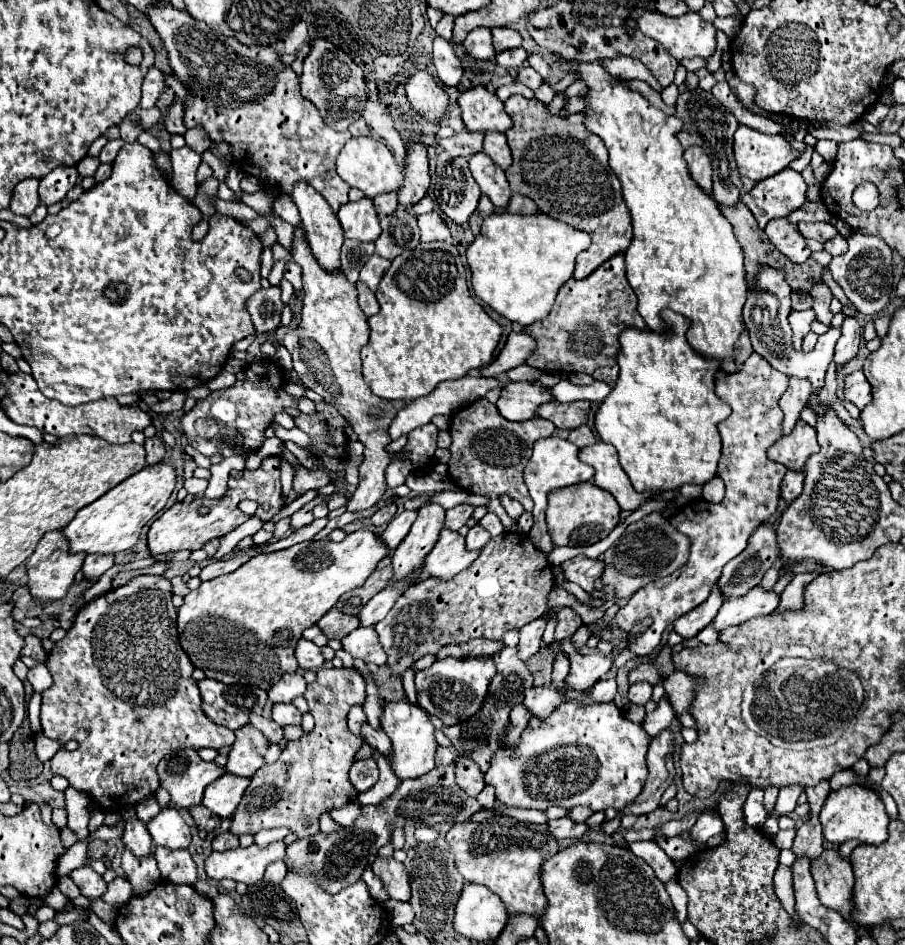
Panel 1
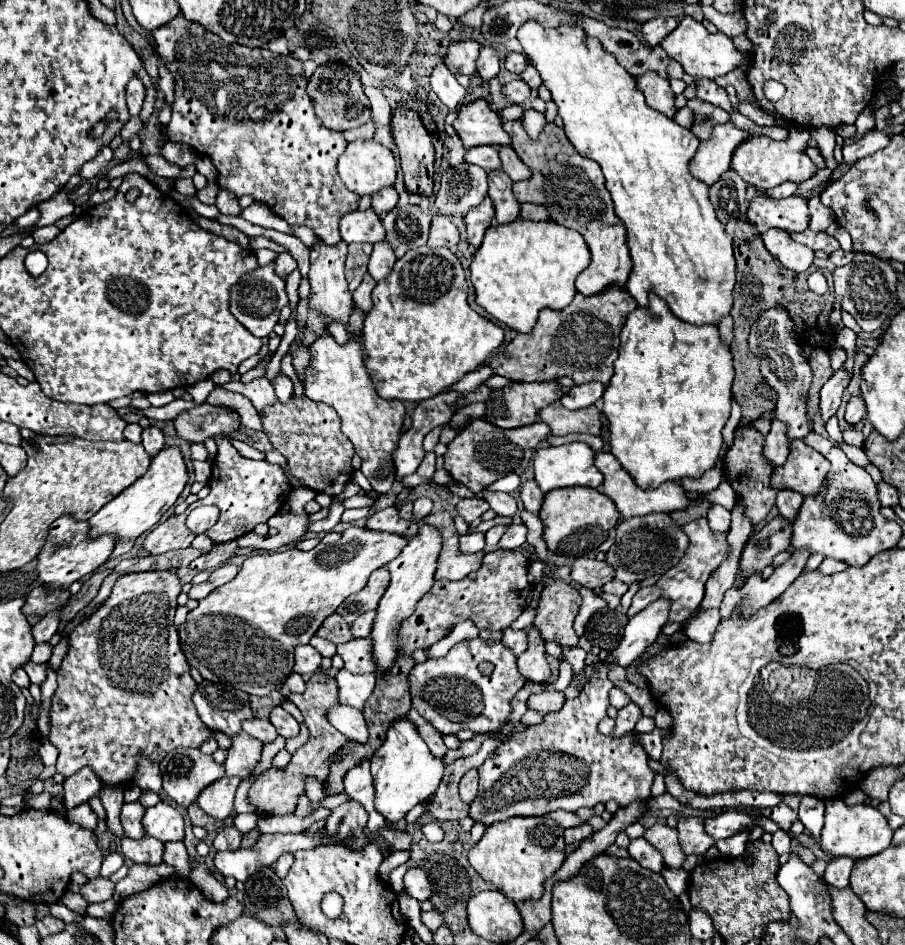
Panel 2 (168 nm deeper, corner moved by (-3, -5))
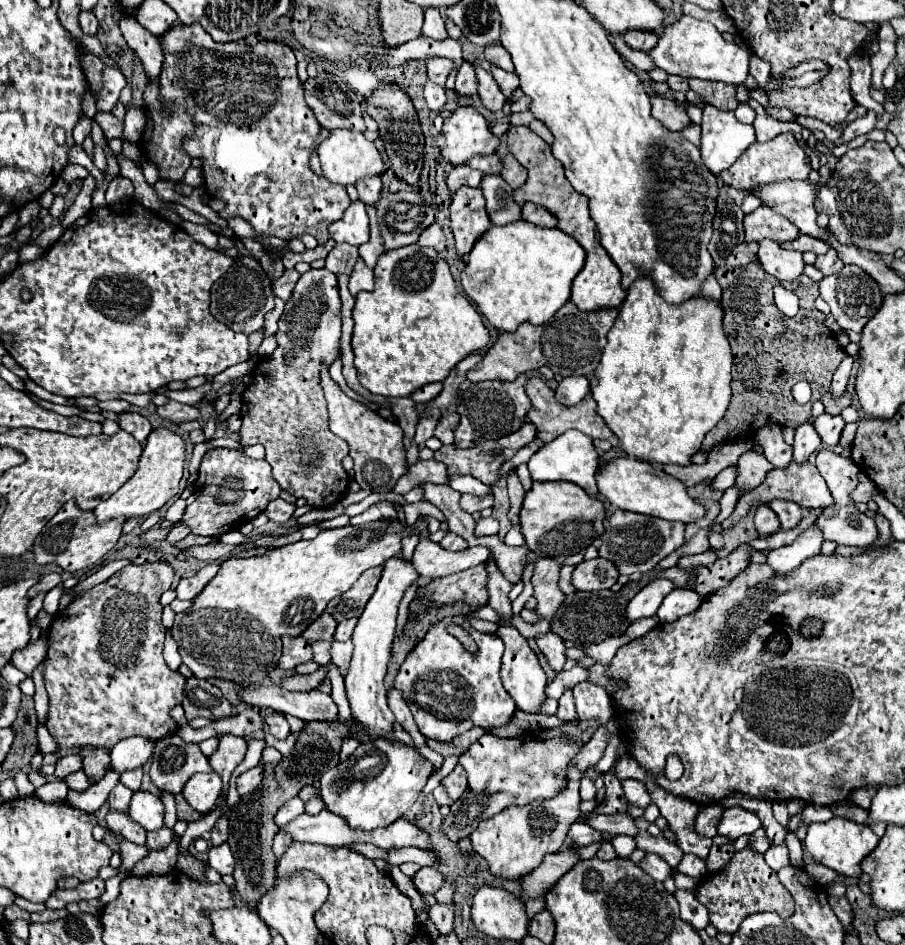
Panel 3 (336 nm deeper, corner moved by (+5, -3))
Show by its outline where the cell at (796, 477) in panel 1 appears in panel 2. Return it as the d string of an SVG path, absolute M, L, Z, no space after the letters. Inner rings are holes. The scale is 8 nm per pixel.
M780 490L778 496L776 496L776 508L780 510L780 514L782 514L788 522L794 522L794 518L798 516L798 510L800 510L800 506L802 506L802 500L804 500L804 496L800 496L798 492Z

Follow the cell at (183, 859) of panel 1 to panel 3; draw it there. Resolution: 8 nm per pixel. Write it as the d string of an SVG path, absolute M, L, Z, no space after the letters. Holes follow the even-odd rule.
M162 828L162 830L156 830L156 832L148 832L148 848L150 850L164 850L166 846L170 846L170 842L174 840L174 834L172 830L168 828Z

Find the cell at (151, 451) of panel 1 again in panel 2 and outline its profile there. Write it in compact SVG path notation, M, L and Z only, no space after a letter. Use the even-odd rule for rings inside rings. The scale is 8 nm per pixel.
M148 426L142 430L142 446L150 456L156 456L160 448L164 448L164 436L158 426Z

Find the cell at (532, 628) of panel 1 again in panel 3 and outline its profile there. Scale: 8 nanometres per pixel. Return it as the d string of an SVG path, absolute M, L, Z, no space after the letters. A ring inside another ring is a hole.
M500 626L496 634L506 644L506 650L504 650L504 656L502 656L502 670L500 670L506 692L512 696L512 700L516 702L516 706L520 710L536 712L538 706L546 700L546 694L544 694L546 674L544 674L544 670L542 670L542 666L540 666L540 662L534 654L534 650L528 646L528 640L514 626Z

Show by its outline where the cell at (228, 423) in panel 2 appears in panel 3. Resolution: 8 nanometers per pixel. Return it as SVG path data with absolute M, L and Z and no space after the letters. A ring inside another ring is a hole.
M171 400L164 406L158 406L158 416L164 418L166 422L172 424L182 424L182 422L196 421L200 418L200 411L191 405L182 404L177 401Z

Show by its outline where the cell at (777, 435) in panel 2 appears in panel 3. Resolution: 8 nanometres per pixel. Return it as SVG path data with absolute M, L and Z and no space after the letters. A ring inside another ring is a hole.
M748 450L740 456L738 464L736 464L736 488L742 490L742 494L754 490L758 484L764 482L766 472L772 470L774 466L764 458L762 452L756 450Z

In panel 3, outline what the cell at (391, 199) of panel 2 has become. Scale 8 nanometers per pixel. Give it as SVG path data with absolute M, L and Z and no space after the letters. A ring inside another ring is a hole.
M376 176L376 178L366 178L366 180L358 182L356 188L358 188L360 200L362 200L364 204L374 206L374 204L380 200L380 194L382 194L382 182L380 182L378 176Z

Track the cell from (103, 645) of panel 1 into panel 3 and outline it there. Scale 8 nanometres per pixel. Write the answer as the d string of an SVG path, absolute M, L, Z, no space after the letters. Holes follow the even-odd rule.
M152 562L142 566L128 564L106 582L72 600L66 610L54 616L48 630L44 682L50 698L46 726L58 744L56 758L80 754L86 746L112 750L116 742L128 736L144 736L156 742L178 730L170 710L182 704L186 678L178 670L170 670L162 656L166 628L162 624L160 596L172 586L172 578L174 570L168 562Z

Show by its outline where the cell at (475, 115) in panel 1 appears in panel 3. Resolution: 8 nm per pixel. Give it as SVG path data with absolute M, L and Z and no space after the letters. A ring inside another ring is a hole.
M458 106L444 120L442 134L446 138L442 156L454 166L466 164L474 154L494 154L500 146L500 138L492 134L486 118L472 106Z

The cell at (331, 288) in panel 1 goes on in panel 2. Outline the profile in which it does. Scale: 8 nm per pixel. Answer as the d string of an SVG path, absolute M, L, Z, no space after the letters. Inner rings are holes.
M320 336L310 348L312 362L306 370L304 392L310 400L324 402L332 406L342 420L342 434L354 444L356 454L362 458L362 474L370 480L378 494L390 492L396 480L396 468L392 462L392 452L402 436L402 420L406 408L402 402L384 400L372 388L372 378L364 368L364 348L362 342L354 338L346 346L336 344L332 336Z

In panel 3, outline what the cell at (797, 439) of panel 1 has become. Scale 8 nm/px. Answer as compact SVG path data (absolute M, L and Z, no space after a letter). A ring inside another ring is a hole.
M794 462L790 464L790 466L786 466L784 470L780 470L780 468L774 468L774 470L770 470L768 474L766 474L766 480L756 488L756 490L752 490L752 492L748 492L748 494L744 494L744 498L740 498L738 500L738 504L736 504L736 510L730 514L730 518L728 520L724 520L724 528L730 528L730 526L734 526L748 510L750 510L750 506L752 504L768 504L770 500L776 500L776 498L782 498L782 500L792 500L792 502L796 502L800 508L804 508L804 510L812 510L812 508L822 508L822 506L830 506L834 500L832 500L832 496L830 496L830 490L828 490L828 484L826 484L826 480L822 478L822 474L816 470L816 466L814 464L810 464L810 462L804 462L804 466L794 466Z

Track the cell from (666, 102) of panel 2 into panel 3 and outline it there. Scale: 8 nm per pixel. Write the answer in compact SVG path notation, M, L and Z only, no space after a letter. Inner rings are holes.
M652 94L650 96L652 100L652 116L656 120L660 120L668 130L682 130L684 126L690 124L690 118L688 114L678 108L668 96L660 96L660 94Z

